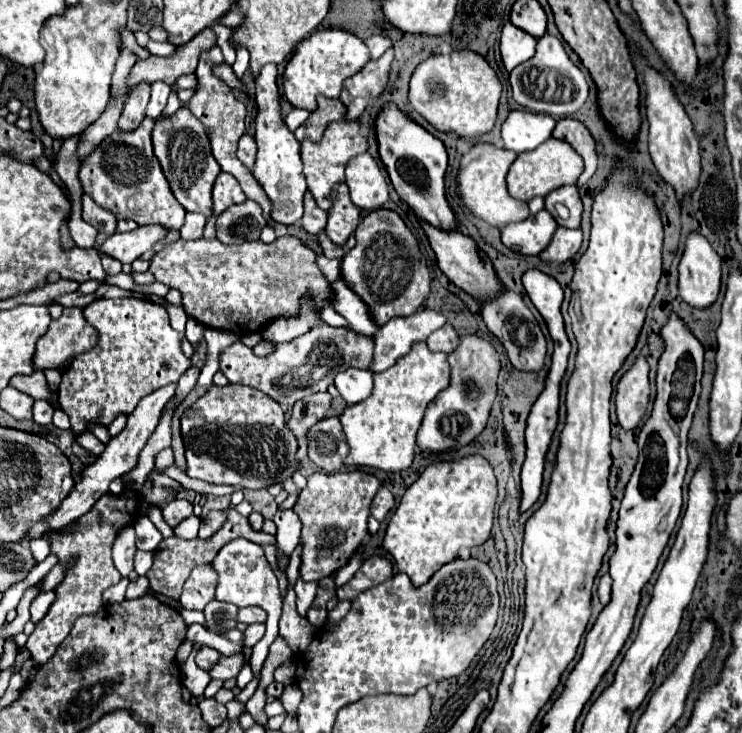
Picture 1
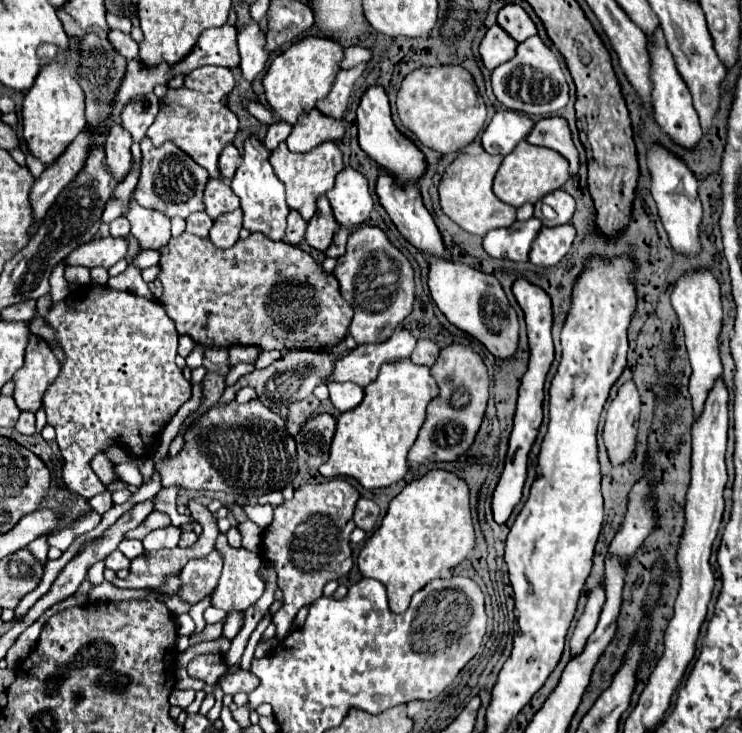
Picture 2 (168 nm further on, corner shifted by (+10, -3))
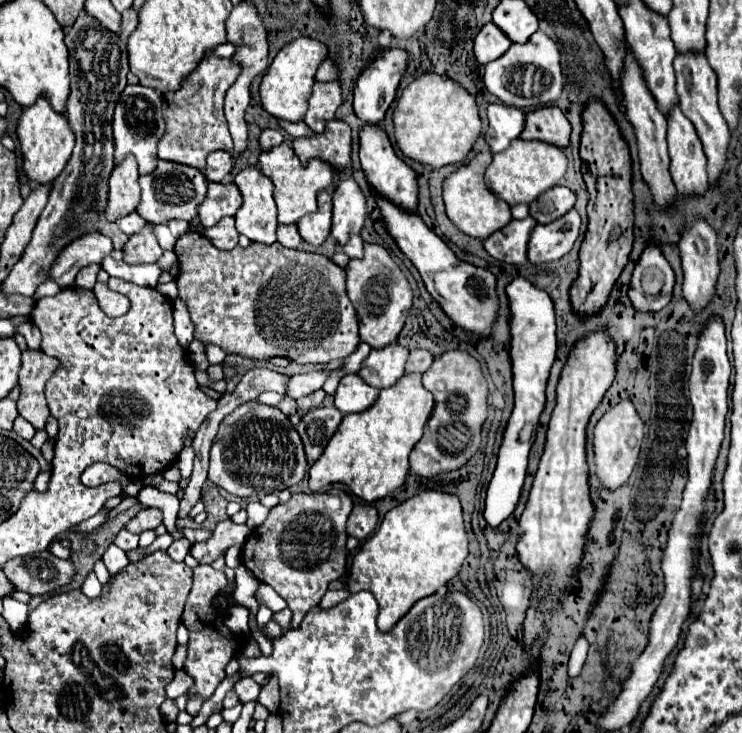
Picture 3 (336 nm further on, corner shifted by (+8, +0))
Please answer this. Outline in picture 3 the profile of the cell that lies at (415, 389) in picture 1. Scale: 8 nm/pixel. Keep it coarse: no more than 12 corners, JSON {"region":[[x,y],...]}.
{"region":[[418,373],[346,415],[308,471],[366,503],[408,477],[434,397]]}

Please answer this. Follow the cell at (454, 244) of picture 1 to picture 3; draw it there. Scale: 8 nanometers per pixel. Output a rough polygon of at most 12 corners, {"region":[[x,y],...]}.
{"region":[[380,125],[360,129],[360,163],[380,195],[412,213],[416,173]]}

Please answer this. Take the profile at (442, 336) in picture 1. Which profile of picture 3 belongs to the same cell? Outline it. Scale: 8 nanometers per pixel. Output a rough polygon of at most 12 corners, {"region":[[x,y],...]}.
{"region":[[424,349],[410,351],[406,373],[424,373],[434,357]]}

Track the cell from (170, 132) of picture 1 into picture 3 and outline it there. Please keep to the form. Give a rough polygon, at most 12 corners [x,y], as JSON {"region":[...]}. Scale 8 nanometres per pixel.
{"region":[[160,159],[140,177],[136,213],[168,223],[196,217],[202,171]]}

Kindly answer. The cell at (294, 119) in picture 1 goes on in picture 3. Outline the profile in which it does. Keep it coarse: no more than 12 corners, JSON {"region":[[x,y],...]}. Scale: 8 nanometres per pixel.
{"region":[[264,129],[260,149],[270,151],[284,141],[280,131]]}

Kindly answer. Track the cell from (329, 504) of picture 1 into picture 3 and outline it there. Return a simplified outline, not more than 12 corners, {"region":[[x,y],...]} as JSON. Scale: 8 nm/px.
{"region":[[344,491],[270,509],[242,565],[292,629],[346,575]]}

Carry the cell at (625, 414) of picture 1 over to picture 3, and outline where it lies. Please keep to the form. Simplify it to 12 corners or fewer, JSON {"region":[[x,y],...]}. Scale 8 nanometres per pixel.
{"region":[[630,401],[594,427],[596,477],[614,491],[638,461],[644,423]]}

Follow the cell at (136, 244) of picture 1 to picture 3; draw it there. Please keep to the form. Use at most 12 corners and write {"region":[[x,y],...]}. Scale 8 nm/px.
{"region":[[86,233],[60,251],[50,279],[72,287],[76,273],[112,253],[106,235]]}

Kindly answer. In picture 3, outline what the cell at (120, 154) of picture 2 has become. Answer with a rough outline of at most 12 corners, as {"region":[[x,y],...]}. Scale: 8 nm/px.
{"region":[[126,157],[108,185],[108,221],[136,211],[140,185],[136,161]]}

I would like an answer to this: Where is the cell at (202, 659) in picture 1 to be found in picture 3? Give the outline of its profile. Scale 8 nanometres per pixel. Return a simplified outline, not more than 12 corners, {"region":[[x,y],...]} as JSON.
{"region":[[198,565],[182,623],[190,633],[184,671],[186,711],[226,677],[242,639],[224,622],[214,597],[228,585],[222,571]]}

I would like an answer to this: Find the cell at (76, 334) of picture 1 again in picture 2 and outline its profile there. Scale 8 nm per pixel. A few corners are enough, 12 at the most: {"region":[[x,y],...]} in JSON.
{"region":[[30,334],[14,374],[18,408],[36,412],[60,370],[48,342]]}

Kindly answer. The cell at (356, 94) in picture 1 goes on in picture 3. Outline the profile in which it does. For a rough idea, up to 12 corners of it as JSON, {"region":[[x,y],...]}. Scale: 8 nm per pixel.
{"region":[[338,81],[316,83],[304,123],[322,133],[340,103]]}

